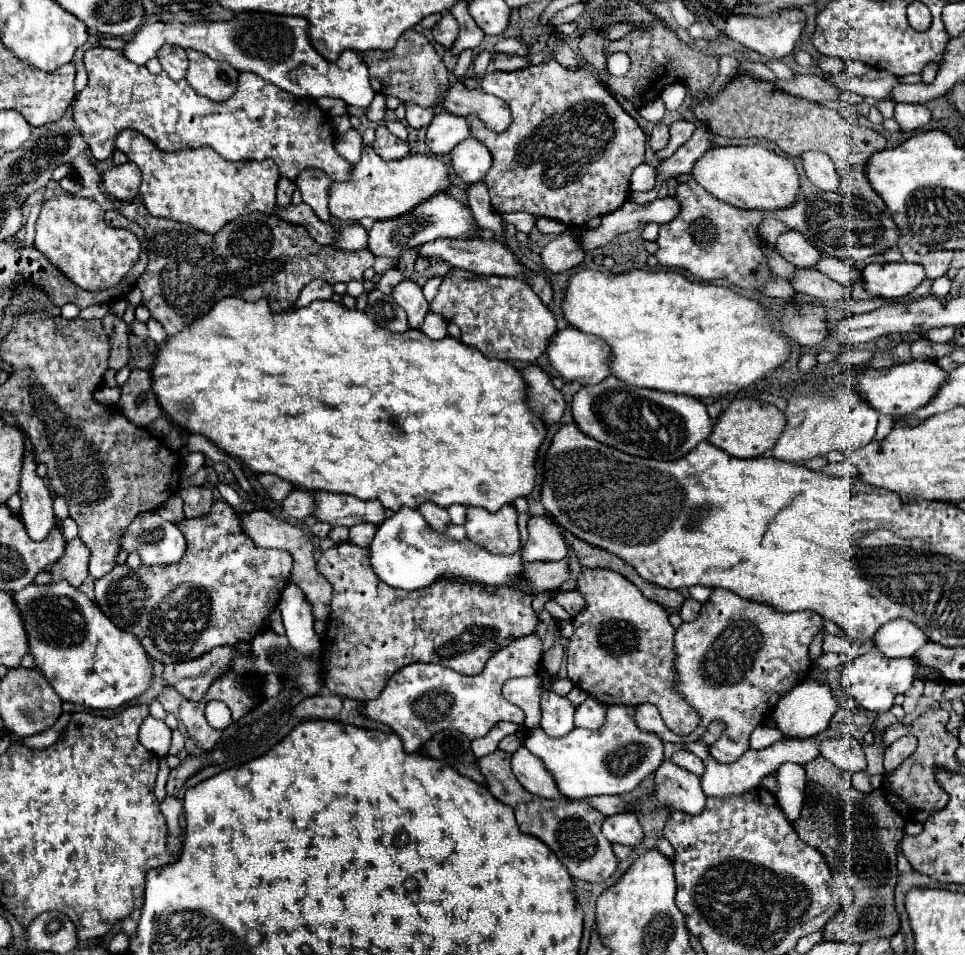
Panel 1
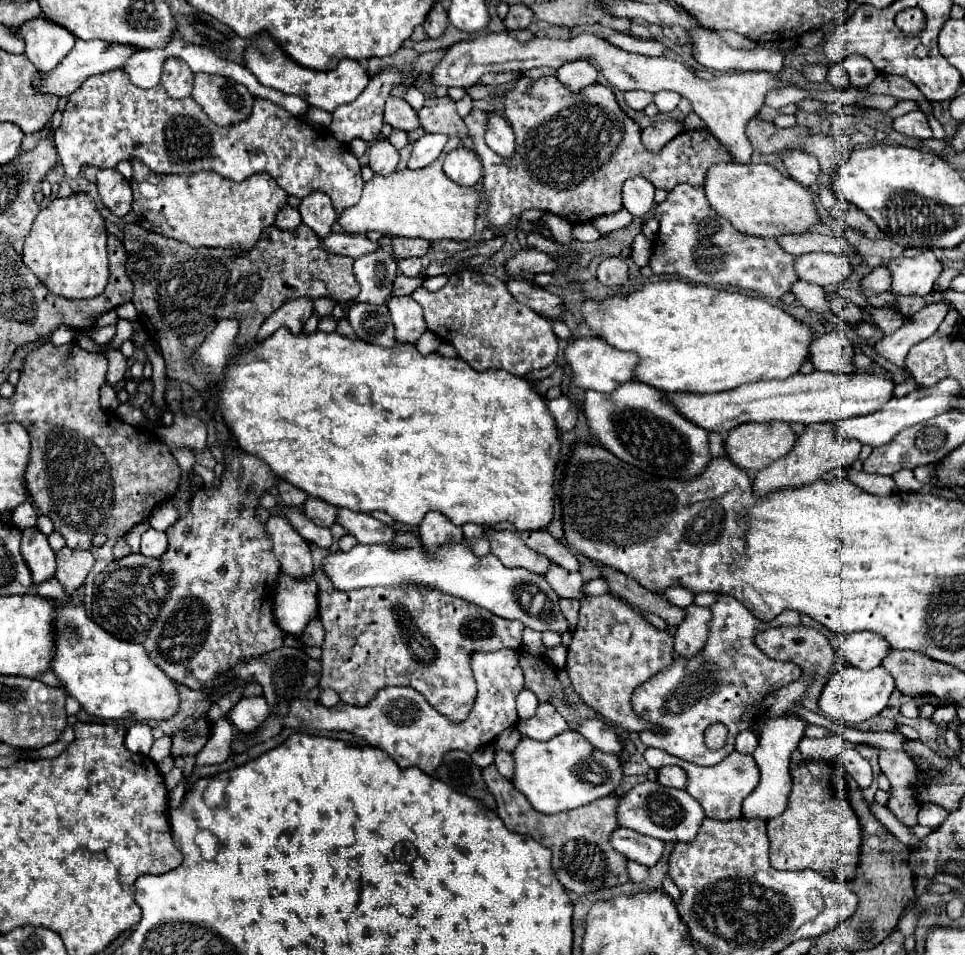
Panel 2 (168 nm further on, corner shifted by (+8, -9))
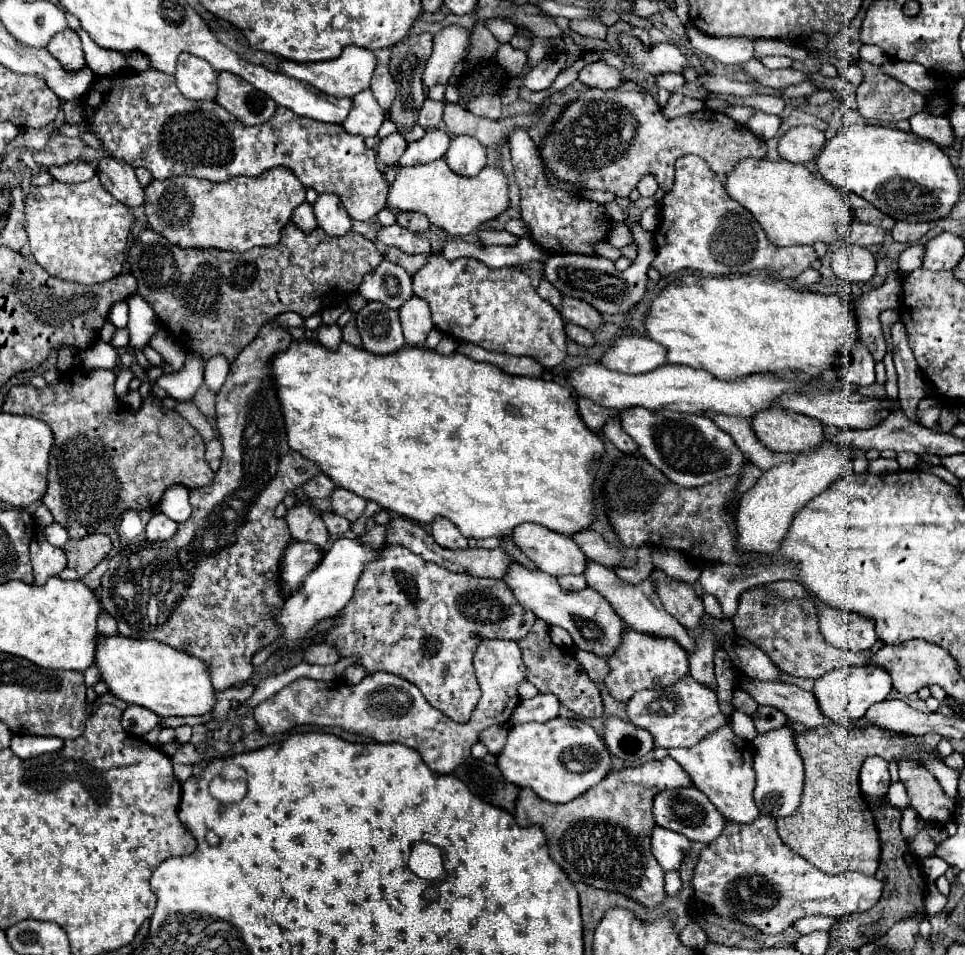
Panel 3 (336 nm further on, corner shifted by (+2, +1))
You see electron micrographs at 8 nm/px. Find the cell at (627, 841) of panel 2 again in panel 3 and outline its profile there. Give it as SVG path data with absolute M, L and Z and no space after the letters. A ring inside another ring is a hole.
M656 826L652 830L652 852L664 870L680 870L692 842L672 830Z

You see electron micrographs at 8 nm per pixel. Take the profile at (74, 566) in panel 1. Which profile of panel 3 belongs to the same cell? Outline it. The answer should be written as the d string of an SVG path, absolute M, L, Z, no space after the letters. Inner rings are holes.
M90 534L82 540L68 540L62 550L66 552L68 568L74 568L80 576L86 576L108 556L112 550L112 540L106 534Z

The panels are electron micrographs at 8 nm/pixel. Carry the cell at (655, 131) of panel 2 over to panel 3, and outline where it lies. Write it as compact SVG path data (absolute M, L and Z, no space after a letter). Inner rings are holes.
M672 92L672 96L668 98L668 106L662 110L664 116L672 116L672 118L678 118L682 114L692 114L692 112L698 112L704 108L704 102L702 100L696 100L696 98L688 98L680 92Z

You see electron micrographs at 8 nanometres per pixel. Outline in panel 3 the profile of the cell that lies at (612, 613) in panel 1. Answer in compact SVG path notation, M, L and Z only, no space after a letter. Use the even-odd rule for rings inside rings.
M632 628L624 632L622 646L608 658L608 664L610 674L606 678L606 686L620 702L628 702L638 690L644 688L666 688L690 672L688 656L682 648L678 648L678 644L674 644L674 640L654 640L654 636L642 636Z

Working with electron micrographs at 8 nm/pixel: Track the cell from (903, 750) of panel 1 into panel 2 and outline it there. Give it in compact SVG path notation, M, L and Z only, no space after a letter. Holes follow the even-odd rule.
M880 750L880 768L890 780L888 792L888 810L904 824L914 826L920 806L914 800L914 782L916 766L906 752L900 750Z

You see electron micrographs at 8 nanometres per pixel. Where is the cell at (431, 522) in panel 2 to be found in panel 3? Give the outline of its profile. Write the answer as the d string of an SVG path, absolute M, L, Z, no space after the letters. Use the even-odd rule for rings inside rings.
M438 518L432 524L432 536L442 548L450 548L450 550L460 548L460 550L464 550L468 546L468 540L462 536L462 532L458 528L454 528L454 524L446 518Z

